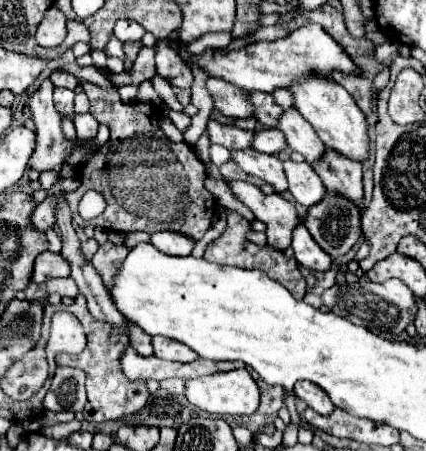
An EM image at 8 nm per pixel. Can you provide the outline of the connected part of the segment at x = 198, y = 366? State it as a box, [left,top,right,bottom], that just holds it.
[120,346,246,382]

